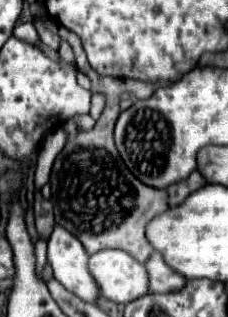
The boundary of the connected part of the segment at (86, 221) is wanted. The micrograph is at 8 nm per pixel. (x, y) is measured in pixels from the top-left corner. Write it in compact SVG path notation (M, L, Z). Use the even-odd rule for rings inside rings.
M65 31L63 39L73 47L77 69L91 79L91 93L105 95L107 105L95 127L87 133L77 133L73 141L67 141L53 163L49 183L53 193L51 203L55 207L55 221L69 233L77 235L89 255L103 249L121 249L133 255L133 259L137 259L139 263L145 263L153 253L153 247L145 237L145 225L155 215L167 209L165 189L149 187L141 183L133 173L129 173L113 141L113 127L121 113L119 97L125 91L135 91L137 81L97 75L97 71L89 67L89 61L81 47L81 39L71 31Z

